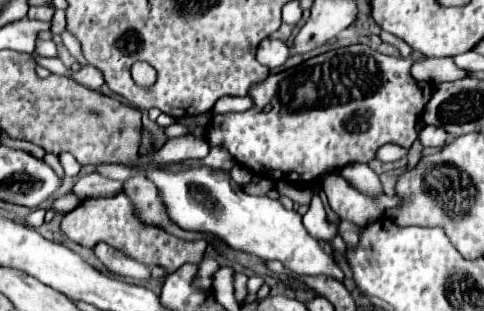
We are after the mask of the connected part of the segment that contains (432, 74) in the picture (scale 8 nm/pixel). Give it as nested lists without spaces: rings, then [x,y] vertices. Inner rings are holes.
[[[426,59],[422,63],[414,63],[412,77],[416,81],[442,83],[442,81],[458,81],[468,77],[468,71],[460,69],[452,59]]]

